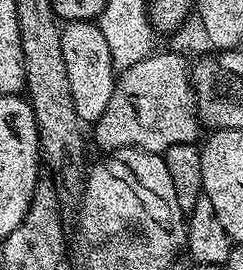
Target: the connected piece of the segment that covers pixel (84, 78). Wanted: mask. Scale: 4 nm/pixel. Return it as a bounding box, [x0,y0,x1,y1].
[60,22,118,124]

